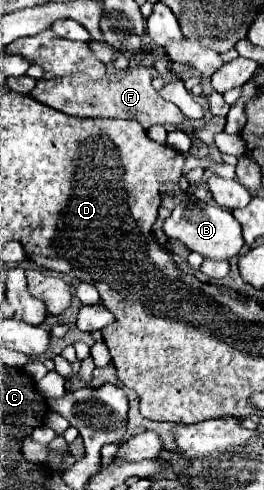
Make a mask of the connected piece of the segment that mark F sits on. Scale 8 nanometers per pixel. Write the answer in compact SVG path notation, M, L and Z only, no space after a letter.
M134 67L122 77L104 77L98 81L88 79L88 75L64 75L50 81L38 79L30 95L36 101L72 117L134 119L144 127L144 131L148 131L156 123L180 125L184 121L182 111L174 103L164 101L150 83L152 83L152 71L148 67Z

